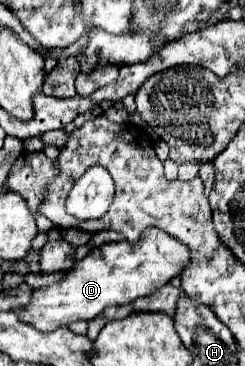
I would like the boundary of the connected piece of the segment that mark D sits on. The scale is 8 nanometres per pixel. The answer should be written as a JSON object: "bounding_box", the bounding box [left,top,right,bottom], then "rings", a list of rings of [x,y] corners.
{"bounding_box":[17,228,191,332],"rings":[[[147,228],[141,234],[139,242],[135,242],[135,244],[121,240],[121,242],[109,242],[109,244],[103,244],[103,246],[91,250],[83,260],[79,260],[65,274],[65,278],[59,284],[35,290],[33,300],[27,306],[17,308],[17,312],[19,312],[23,322],[29,322],[35,328],[47,330],[47,332],[51,332],[59,326],[65,326],[69,322],[75,322],[75,320],[91,320],[99,312],[103,312],[107,306],[125,306],[125,304],[131,304],[135,298],[147,296],[147,294],[163,288],[171,278],[181,274],[183,266],[187,266],[189,260],[191,260],[191,248],[189,246],[179,244],[177,238],[171,238],[171,236],[157,238],[157,228]]]}

